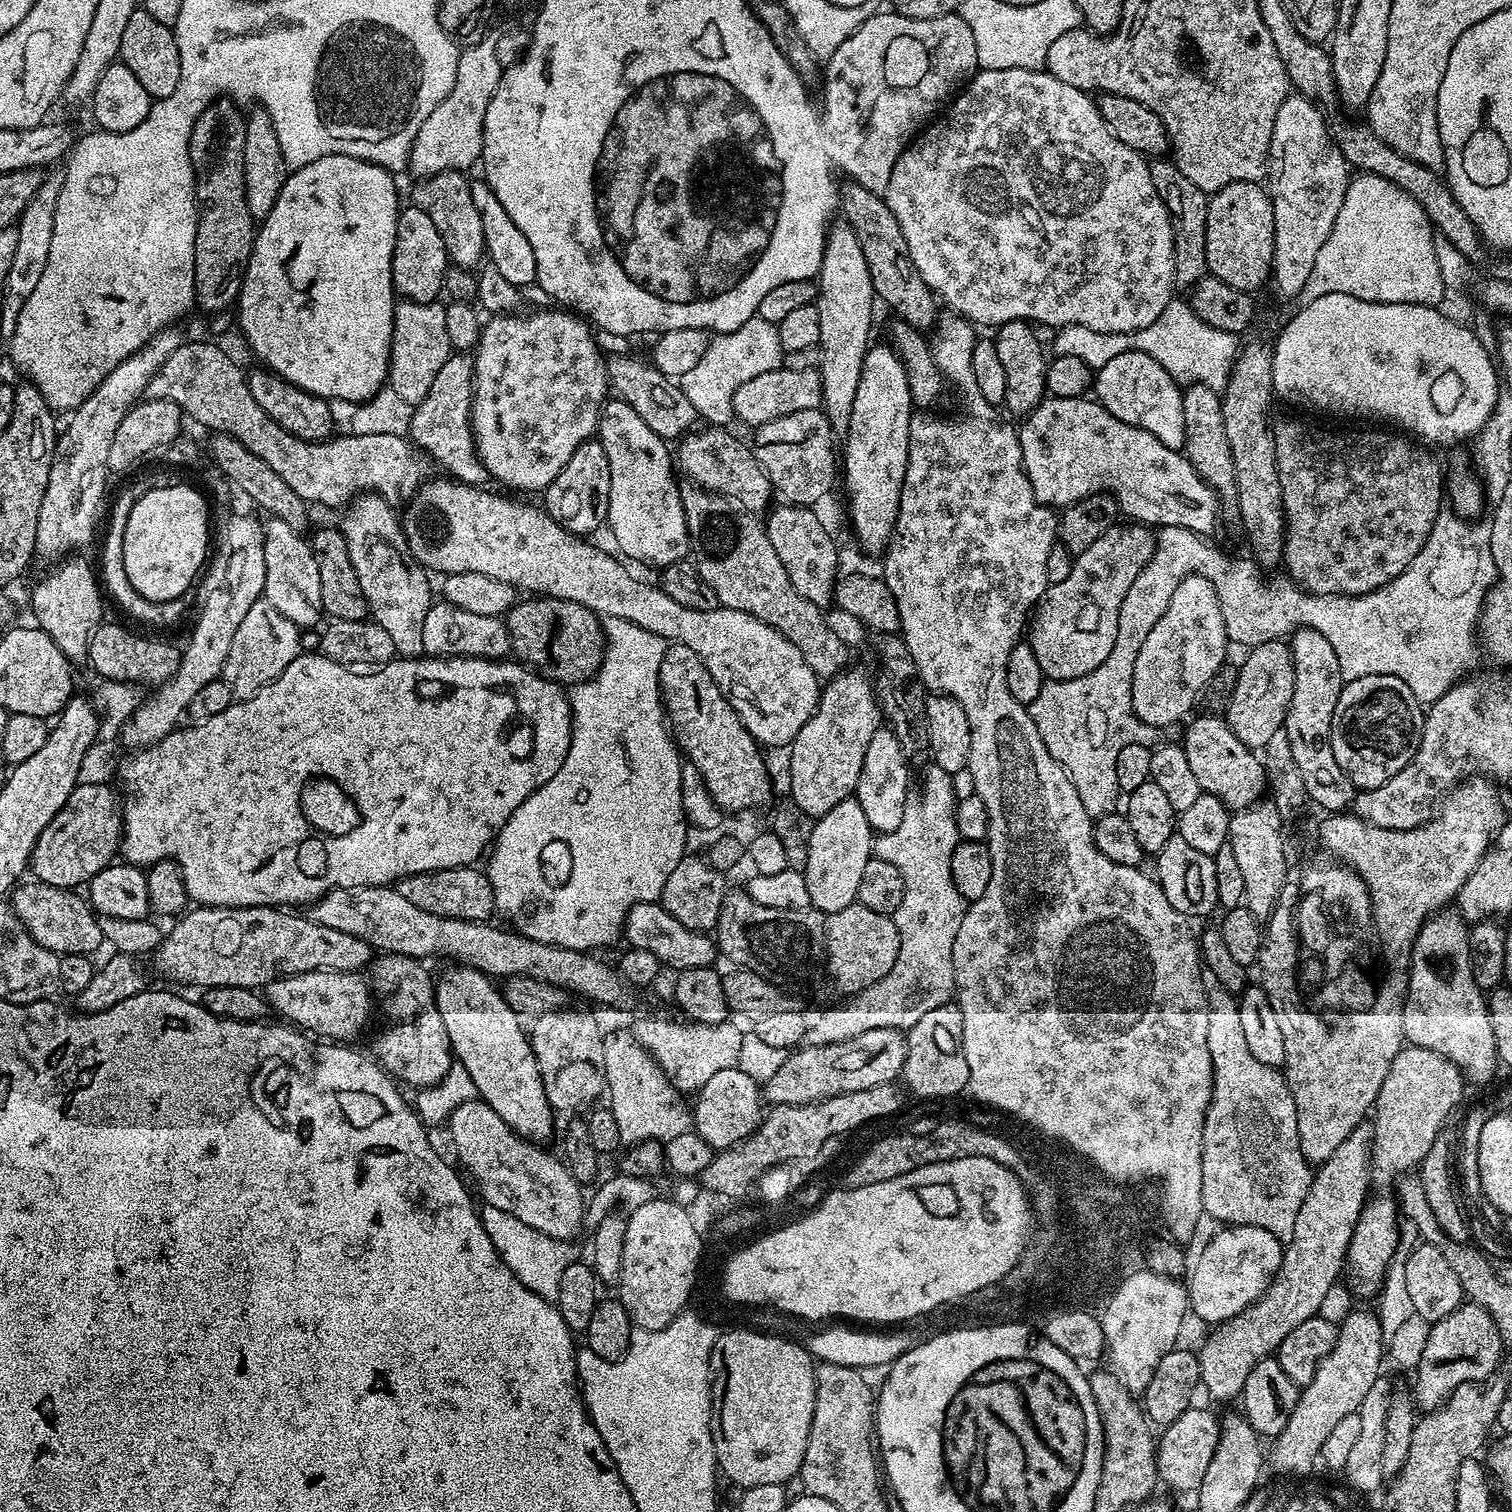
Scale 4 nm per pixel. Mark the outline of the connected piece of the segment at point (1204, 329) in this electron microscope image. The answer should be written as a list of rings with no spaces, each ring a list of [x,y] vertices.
[[[1173,302],[1168,304],[1166,310],[1162,310],[1162,314],[1158,318],[1154,318],[1154,322],[1150,322],[1150,326],[1141,328],[1139,332],[1131,333],[1130,340],[1132,340],[1131,347],[1135,351],[1145,352],[1153,356],[1169,372],[1173,380],[1177,382],[1188,380],[1189,385],[1204,384],[1215,390],[1227,388],[1228,380],[1232,377],[1233,365],[1238,357],[1238,349],[1236,350],[1237,337],[1233,333],[1223,332],[1202,322],[1193,314],[1187,303]]]

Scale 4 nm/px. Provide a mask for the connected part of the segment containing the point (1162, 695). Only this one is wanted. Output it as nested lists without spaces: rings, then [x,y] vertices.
[[[1187,576],[1174,590],[1166,614],[1146,634],[1132,675],[1132,710],[1140,723],[1156,729],[1175,720],[1183,721],[1210,678],[1225,663],[1230,639],[1224,608],[1220,605],[1221,593],[1218,588],[1216,593],[1216,588],[1206,576]]]

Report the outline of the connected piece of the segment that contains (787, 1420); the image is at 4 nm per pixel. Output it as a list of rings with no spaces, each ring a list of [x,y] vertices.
[[[732,1328],[729,1332],[721,1331],[717,1335],[712,1347],[712,1437],[716,1447],[716,1463],[719,1471],[724,1472],[740,1484],[741,1489],[749,1488],[755,1484],[784,1484],[791,1475],[799,1473],[802,1458],[806,1454],[806,1442],[810,1438],[810,1426],[814,1418],[816,1405],[816,1364],[809,1349],[802,1343],[795,1344],[784,1336],[771,1336],[768,1332],[751,1332],[748,1328]]]

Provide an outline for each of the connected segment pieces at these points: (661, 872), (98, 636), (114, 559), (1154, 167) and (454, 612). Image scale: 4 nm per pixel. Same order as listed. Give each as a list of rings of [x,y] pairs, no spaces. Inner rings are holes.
[[[618,616],[607,617],[602,624],[605,634],[605,650],[603,651],[602,666],[593,680],[585,679],[585,684],[577,683],[576,689],[570,692],[570,707],[572,710],[572,737],[570,746],[566,750],[564,761],[552,777],[540,788],[534,789],[510,814],[508,821],[502,825],[494,840],[494,847],[487,857],[486,871],[488,880],[492,884],[492,902],[497,913],[509,916],[513,920],[520,935],[527,940],[537,940],[543,944],[555,944],[558,948],[572,948],[575,952],[588,952],[600,948],[603,944],[612,944],[622,936],[624,915],[636,904],[651,904],[659,901],[662,890],[666,886],[666,878],[670,878],[674,866],[683,860],[686,855],[684,843],[688,840],[690,825],[684,819],[682,806],[682,753],[675,740],[670,735],[666,723],[664,705],[660,698],[660,668],[665,650],[668,647],[667,639],[652,632],[646,632],[636,624]]]
[[[105,622],[96,629],[88,647],[87,663],[104,680],[121,680],[123,684],[161,686],[180,671],[181,649],[164,640],[151,640],[136,632],[127,632],[120,624]]]
[[[166,470],[168,472],[152,472],[149,476],[140,476],[120,497],[116,500],[116,505],[111,505],[110,516],[112,512],[112,521],[108,524],[108,533],[104,536],[104,553],[100,556],[99,571],[102,573],[102,584],[106,589],[107,595],[117,600],[130,615],[136,620],[141,620],[144,624],[176,624],[184,616],[187,610],[187,599],[171,600],[170,602],[150,602],[150,598],[142,598],[142,594],[138,594],[138,590],[134,590],[134,586],[130,586],[130,578],[126,578],[126,570],[124,569],[124,559],[122,558],[122,538],[126,534],[126,522],[130,518],[130,510],[134,506],[134,502],[138,498],[142,498],[142,494],[146,494],[151,488],[165,488],[166,486],[178,486],[182,483],[180,476],[175,471]]]
[[[1156,158],[1149,163],[1150,178],[1158,190],[1158,194],[1168,207],[1172,222],[1176,229],[1176,253],[1174,254],[1174,268],[1176,270],[1176,283],[1183,286],[1195,286],[1204,279],[1208,272],[1208,259],[1206,258],[1206,214],[1208,213],[1209,193],[1204,192],[1186,174],[1182,174],[1175,163],[1168,158]]]
[[[433,603],[426,614],[426,623],[422,625],[422,646],[428,656],[447,658],[450,656],[469,656],[479,660],[503,660],[512,652],[512,643],[508,633],[508,625],[499,616],[486,614],[470,614],[470,610],[462,610],[453,604]]]

